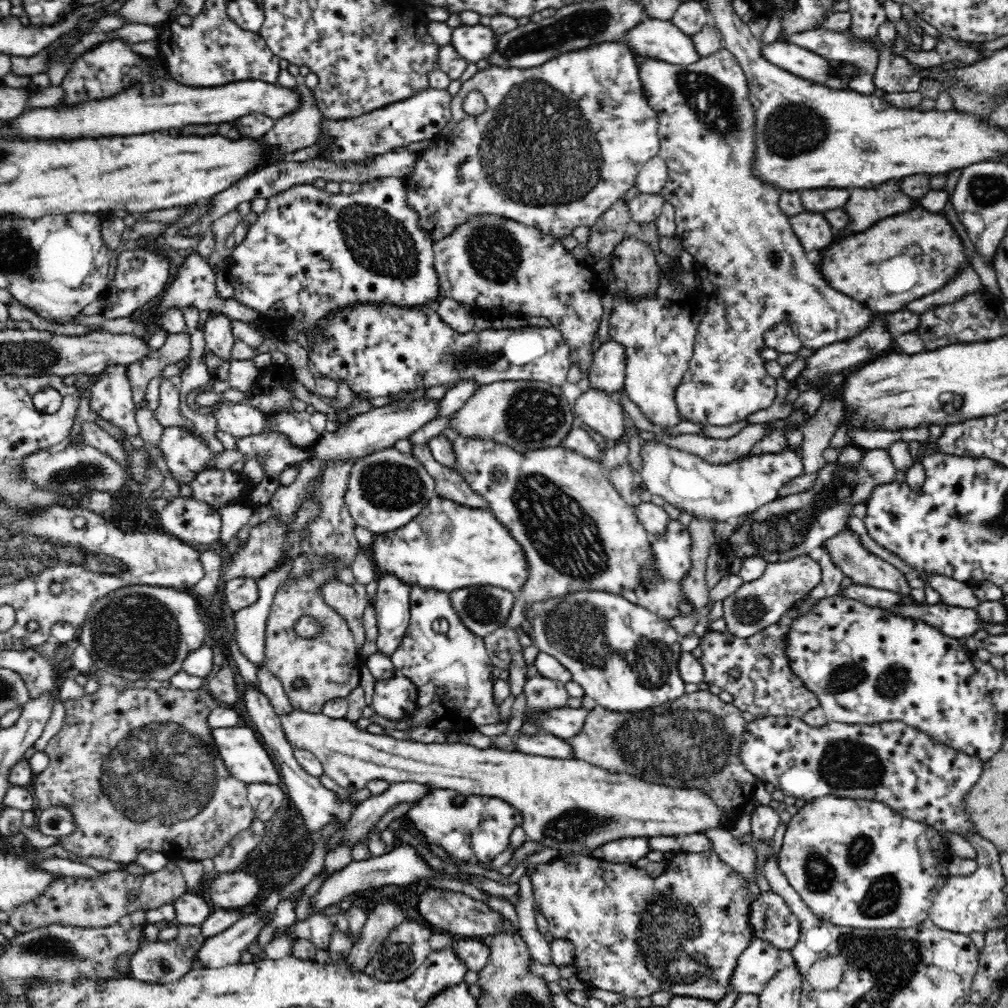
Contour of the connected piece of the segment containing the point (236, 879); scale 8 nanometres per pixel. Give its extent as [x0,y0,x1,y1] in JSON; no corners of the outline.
[206,871,261,910]

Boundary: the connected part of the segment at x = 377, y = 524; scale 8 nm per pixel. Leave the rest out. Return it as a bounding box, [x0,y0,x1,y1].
[344,446,437,535]

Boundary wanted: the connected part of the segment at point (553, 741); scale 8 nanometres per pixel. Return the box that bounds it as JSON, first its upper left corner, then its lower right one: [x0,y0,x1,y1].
[514,732,574,759]

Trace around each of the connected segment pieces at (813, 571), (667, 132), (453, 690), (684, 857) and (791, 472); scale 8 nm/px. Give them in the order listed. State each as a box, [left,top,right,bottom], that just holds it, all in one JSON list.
[[723,554,822,637],[636,47,875,426],[355,585,500,734],[527,850,755,1002],[641,440,803,522]]

